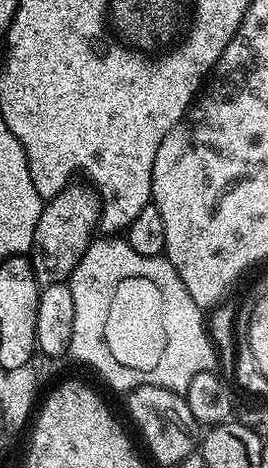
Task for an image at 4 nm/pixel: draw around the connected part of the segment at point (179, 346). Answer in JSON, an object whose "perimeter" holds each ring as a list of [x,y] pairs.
{"perimeter":[[[106,235],[95,240],[92,251],[85,253],[68,282],[76,303],[76,320],[72,322],[69,356],[91,365],[114,389],[129,391],[151,385],[185,394],[196,375],[211,372],[216,365],[216,350],[210,339],[204,310],[188,295],[180,275],[165,256],[136,255],[125,239]]]}

